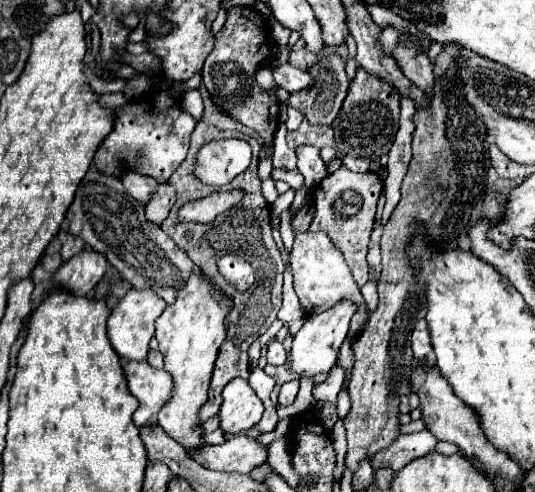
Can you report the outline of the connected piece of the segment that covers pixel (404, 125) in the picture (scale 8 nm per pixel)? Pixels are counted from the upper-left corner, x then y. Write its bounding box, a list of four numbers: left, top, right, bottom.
[383,96,415,224]

